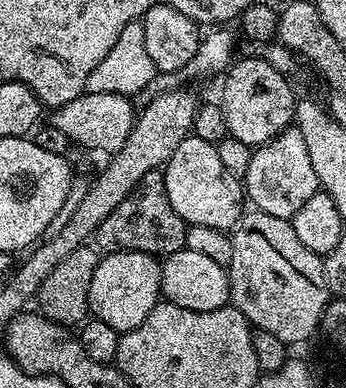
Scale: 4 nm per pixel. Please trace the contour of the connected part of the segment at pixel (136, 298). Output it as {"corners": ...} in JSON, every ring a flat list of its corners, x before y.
{"corners":[[110,251,98,258,89,290,92,318,107,321,111,329,124,333,143,325,147,313,161,298,161,263,154,256,138,251]]}

